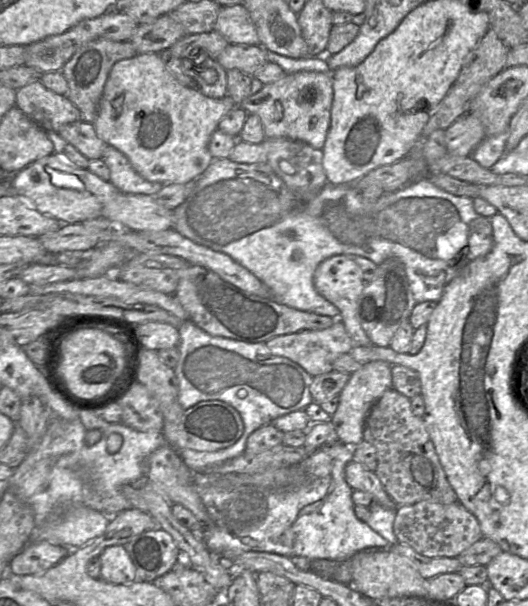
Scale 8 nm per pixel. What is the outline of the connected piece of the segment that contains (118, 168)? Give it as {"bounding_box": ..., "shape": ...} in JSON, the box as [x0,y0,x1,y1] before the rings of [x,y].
{"bounding_box":[102,145,164,196],"shape":[[[107,145],[102,159],[110,170],[109,181],[120,192],[154,196],[164,184],[144,179],[131,165],[128,158],[113,146]]]}

